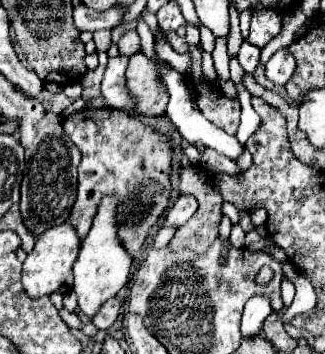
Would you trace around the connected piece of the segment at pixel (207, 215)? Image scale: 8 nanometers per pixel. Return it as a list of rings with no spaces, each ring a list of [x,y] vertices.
[[[179,169],[179,195],[195,197],[199,207],[193,213],[193,217],[175,231],[173,239],[169,241],[169,247],[171,249],[193,249],[195,253],[205,253],[205,249],[209,249],[209,245],[213,245],[213,241],[217,239],[219,223],[223,217],[223,211],[221,211],[223,197],[215,185],[215,177],[201,177],[197,169]]]

